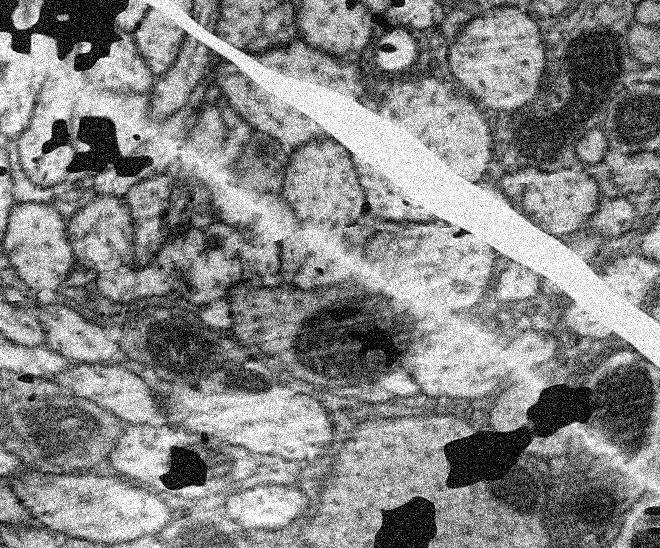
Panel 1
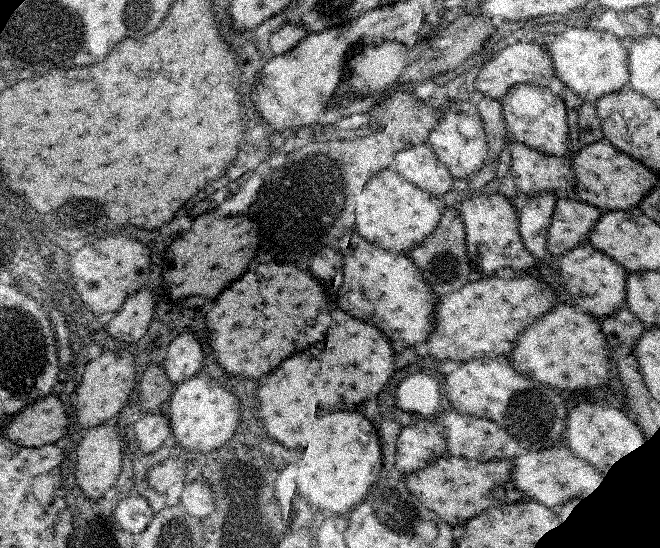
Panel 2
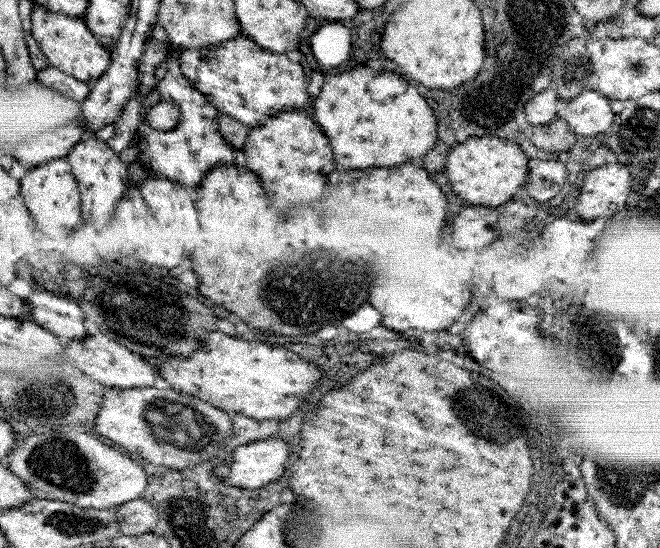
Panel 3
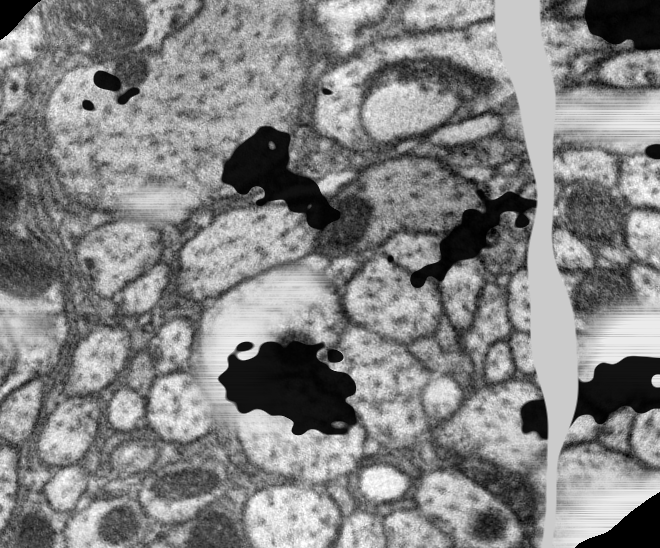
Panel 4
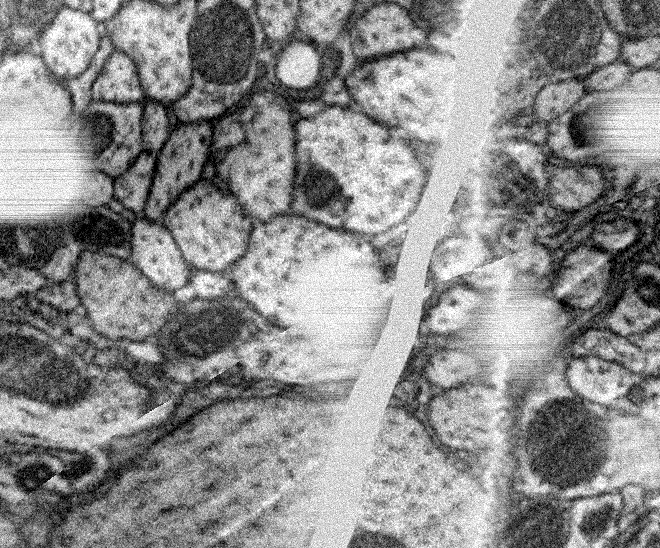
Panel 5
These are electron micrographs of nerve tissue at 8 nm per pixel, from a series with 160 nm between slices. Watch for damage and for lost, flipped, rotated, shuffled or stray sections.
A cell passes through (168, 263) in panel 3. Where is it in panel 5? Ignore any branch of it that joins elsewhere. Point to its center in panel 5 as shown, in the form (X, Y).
(181, 162)

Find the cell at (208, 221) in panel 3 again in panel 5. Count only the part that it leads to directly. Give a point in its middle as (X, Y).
(210, 227)

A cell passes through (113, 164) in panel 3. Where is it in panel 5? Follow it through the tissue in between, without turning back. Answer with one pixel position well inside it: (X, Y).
(108, 137)

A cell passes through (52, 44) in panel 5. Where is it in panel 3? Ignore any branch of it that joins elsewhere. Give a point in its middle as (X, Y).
(70, 47)

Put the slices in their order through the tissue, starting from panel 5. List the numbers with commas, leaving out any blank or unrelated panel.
5, 4, 2, 1, 3

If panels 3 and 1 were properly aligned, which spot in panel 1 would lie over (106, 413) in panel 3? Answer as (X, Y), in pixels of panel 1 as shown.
(151, 452)

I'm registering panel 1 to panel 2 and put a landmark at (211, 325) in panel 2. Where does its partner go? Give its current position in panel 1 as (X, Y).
(457, 291)

